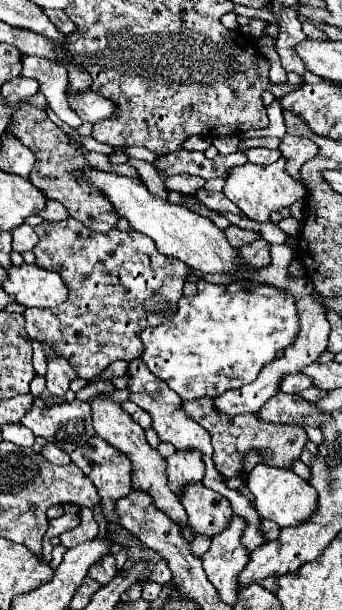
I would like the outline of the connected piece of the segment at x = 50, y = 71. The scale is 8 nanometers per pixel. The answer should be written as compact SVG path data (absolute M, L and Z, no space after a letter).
M20 53L22 59L22 77L32 77L40 83L40 91L44 93L48 107L70 127L77 129L82 120L74 113L67 102L66 97L66 69L64 65L50 63L40 57L32 57L26 53Z

